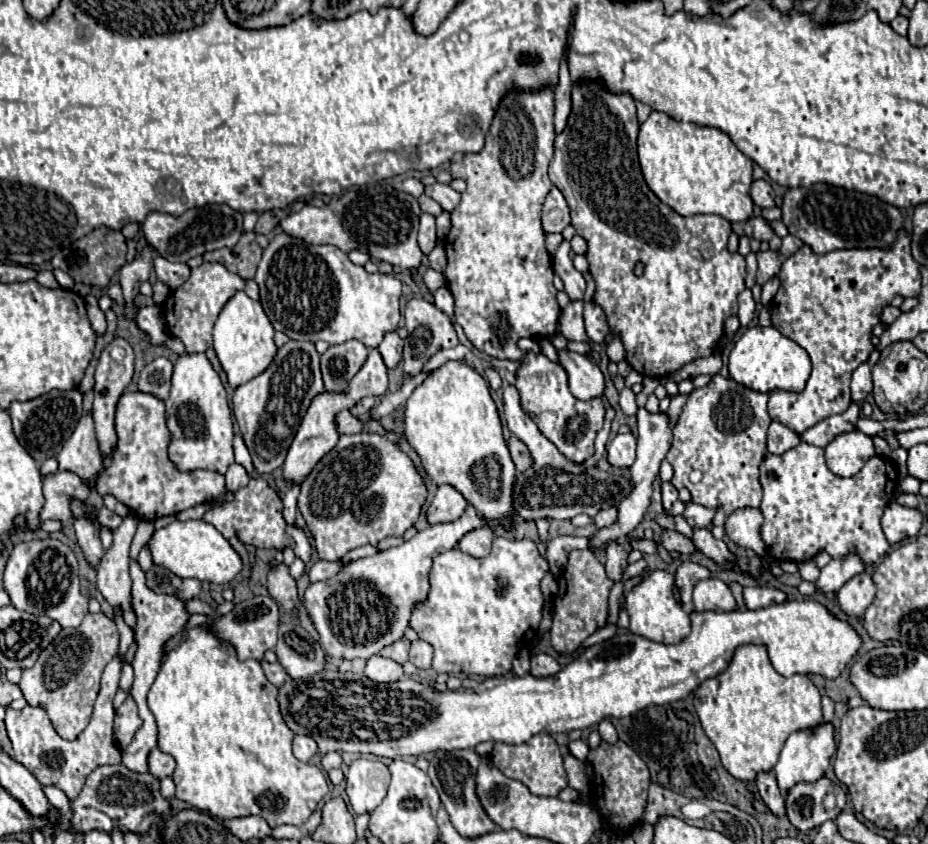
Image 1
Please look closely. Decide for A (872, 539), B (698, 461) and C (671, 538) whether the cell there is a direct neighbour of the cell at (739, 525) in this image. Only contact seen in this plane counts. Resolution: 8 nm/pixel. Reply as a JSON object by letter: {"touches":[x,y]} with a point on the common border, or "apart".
{"A":{"touches":[759,531]},"B":{"touches":[738,509]},"C":"apart"}

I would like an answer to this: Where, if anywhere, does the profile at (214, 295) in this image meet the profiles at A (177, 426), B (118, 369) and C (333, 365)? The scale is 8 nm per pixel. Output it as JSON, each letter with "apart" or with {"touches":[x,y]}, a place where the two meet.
{"A":{"touches":[195,352]},"B":"apart","C":"apart"}

